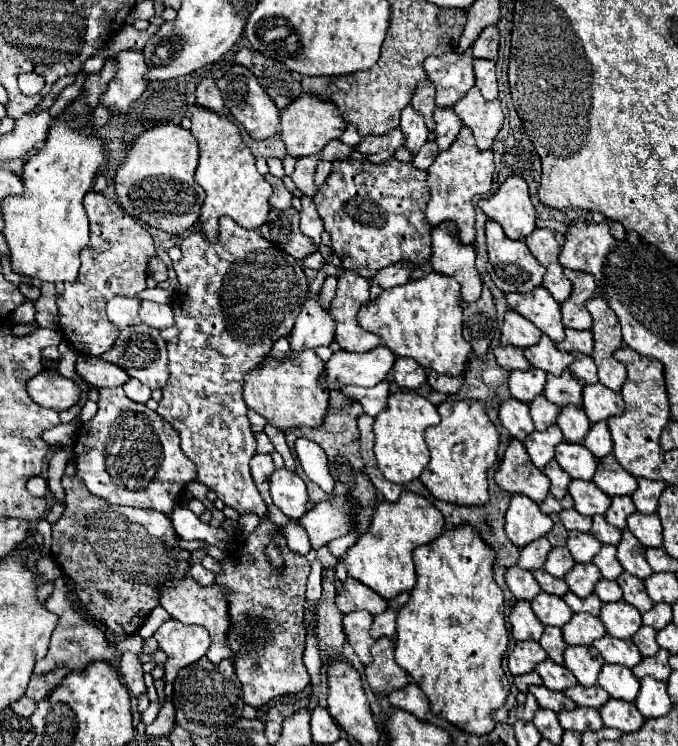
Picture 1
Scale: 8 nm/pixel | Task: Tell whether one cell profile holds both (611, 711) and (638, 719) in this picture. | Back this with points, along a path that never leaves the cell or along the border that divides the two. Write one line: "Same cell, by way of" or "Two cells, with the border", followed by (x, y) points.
Same cell, by way of (633, 725)

